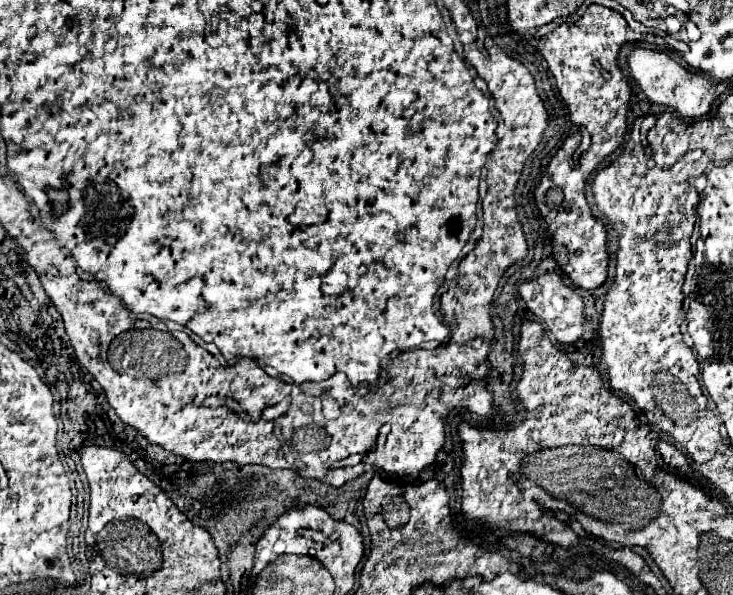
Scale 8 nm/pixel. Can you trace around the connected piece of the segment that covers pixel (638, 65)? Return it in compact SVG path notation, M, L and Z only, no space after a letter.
M641 47L631 51L627 63L629 63L631 77L637 81L641 91L649 97L649 101L667 105L687 119L697 119L711 111L711 103L715 101L717 95L715 95L715 85L705 75L685 69L683 65L679 65L677 61L673 61L669 55L661 51L651 51L651 49L641 49Z

